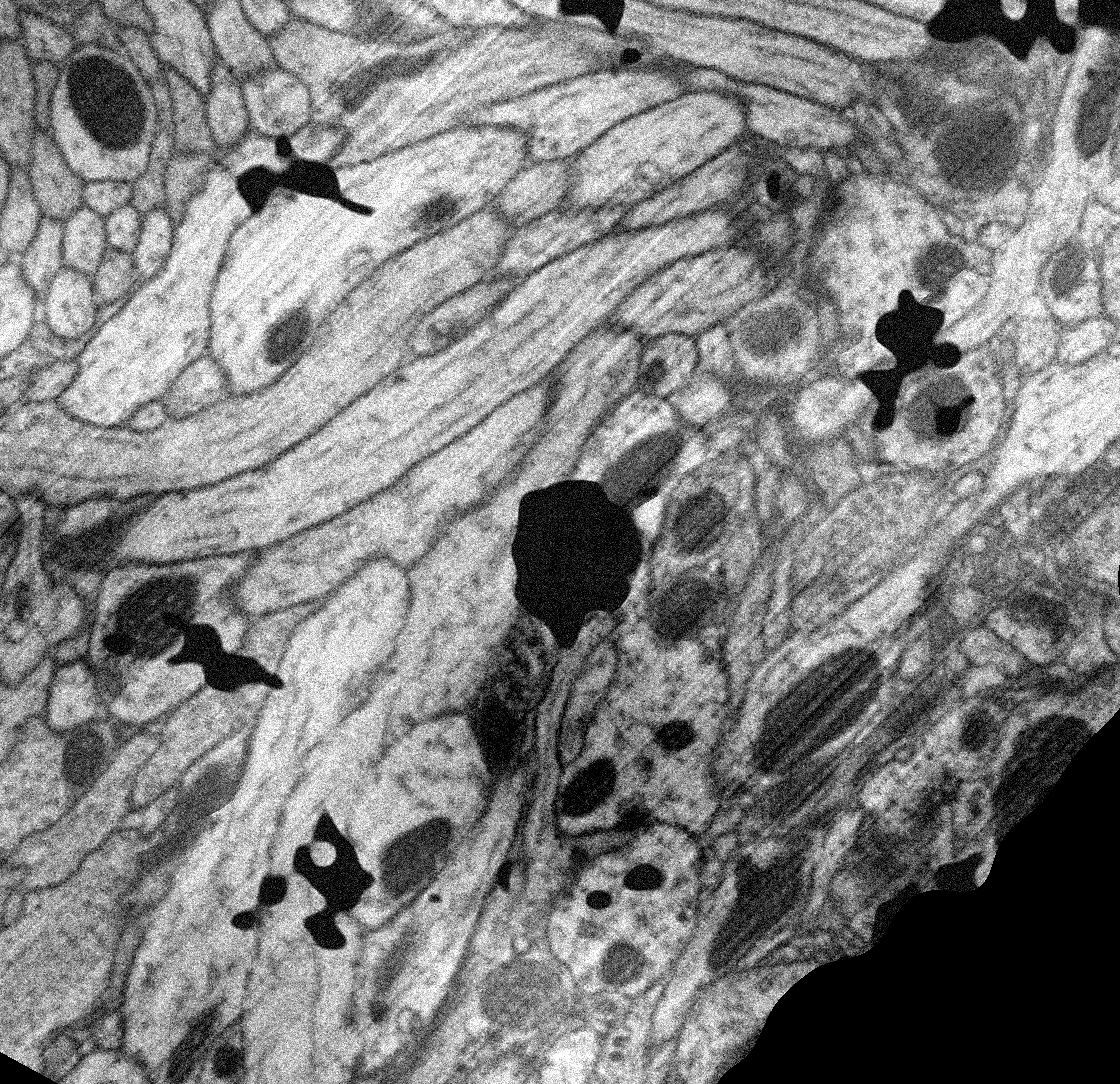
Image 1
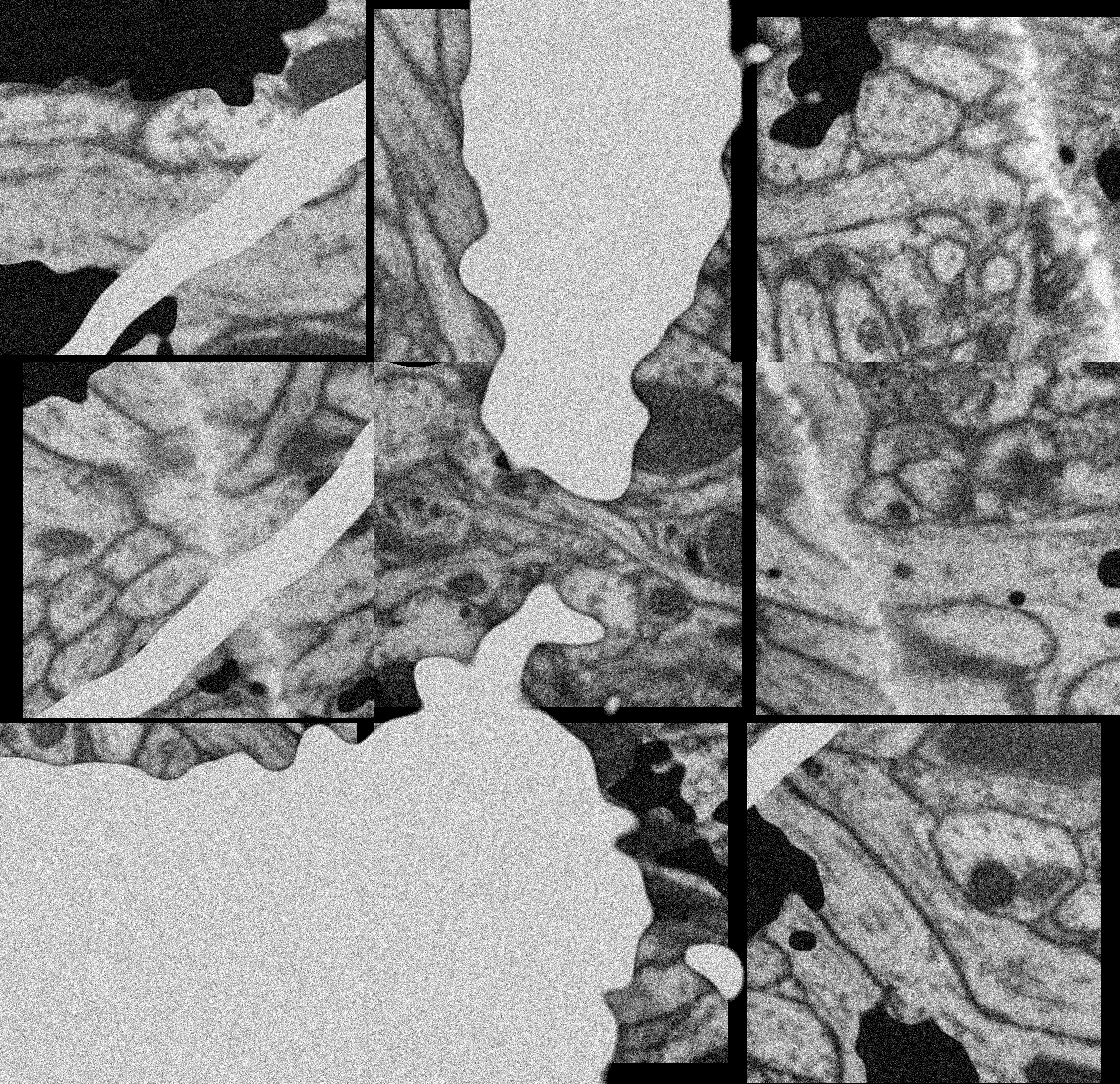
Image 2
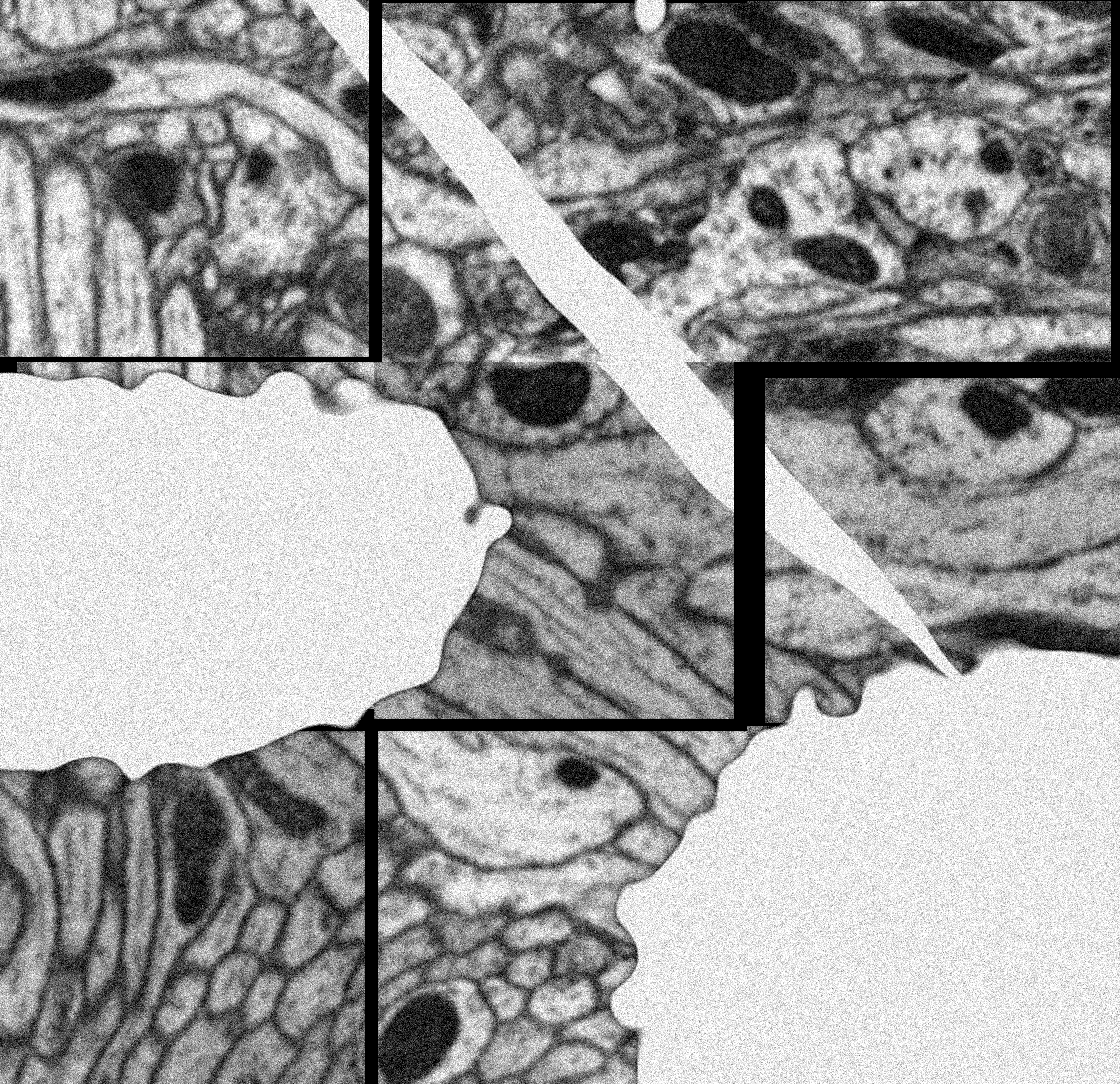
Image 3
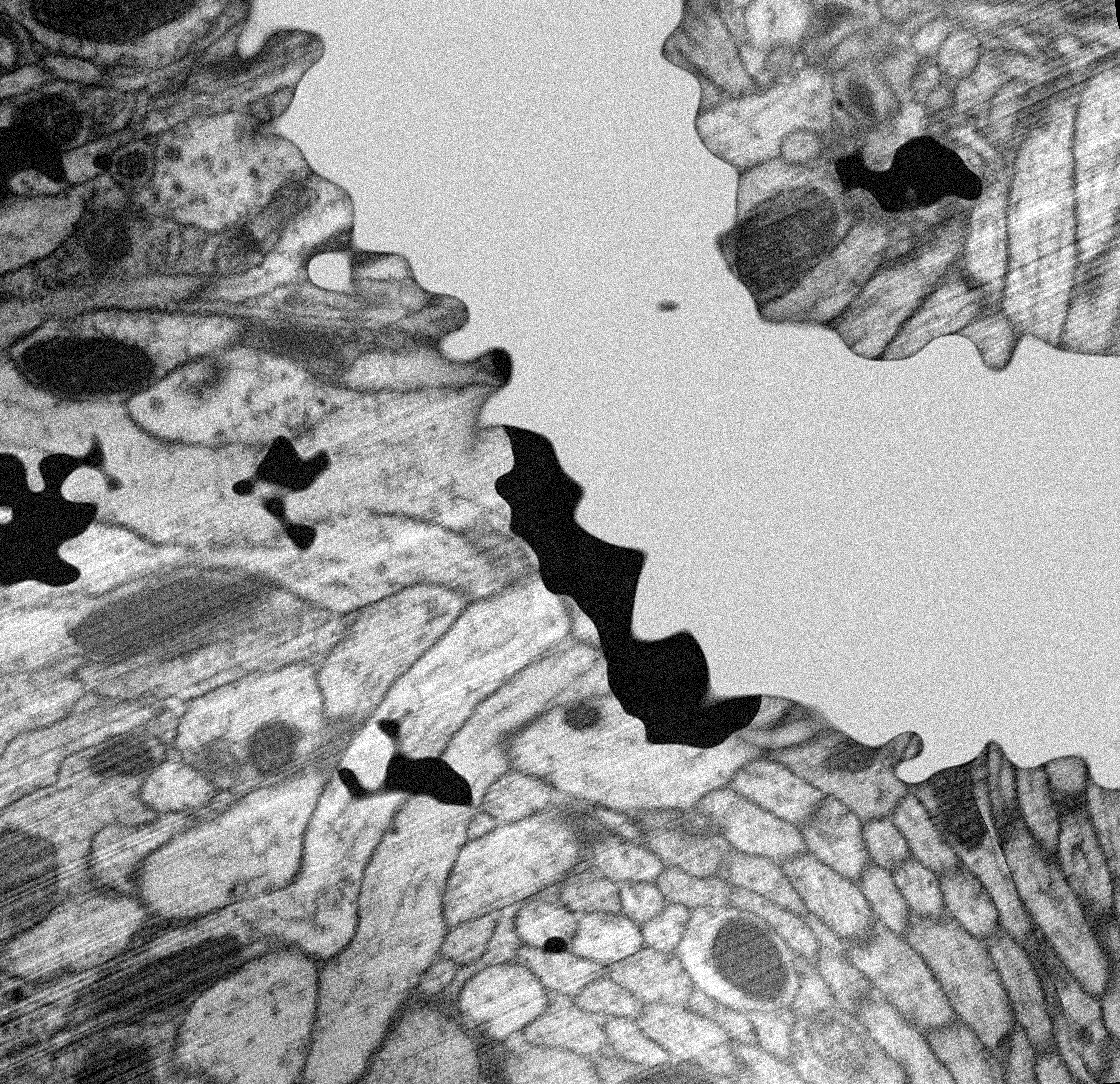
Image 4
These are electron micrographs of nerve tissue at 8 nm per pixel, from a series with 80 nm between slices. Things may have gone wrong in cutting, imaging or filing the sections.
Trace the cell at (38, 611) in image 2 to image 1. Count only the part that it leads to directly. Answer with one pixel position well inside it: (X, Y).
(266, 11)

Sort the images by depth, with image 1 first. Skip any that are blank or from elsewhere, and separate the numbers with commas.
1, 3, 4, 2

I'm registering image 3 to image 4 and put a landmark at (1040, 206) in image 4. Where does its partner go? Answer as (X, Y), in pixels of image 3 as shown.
(127, 280)

